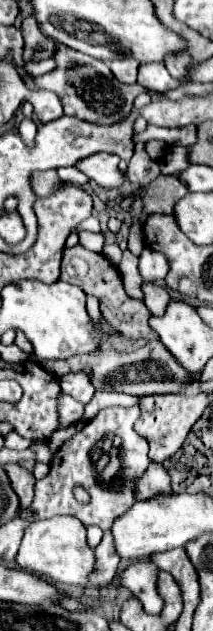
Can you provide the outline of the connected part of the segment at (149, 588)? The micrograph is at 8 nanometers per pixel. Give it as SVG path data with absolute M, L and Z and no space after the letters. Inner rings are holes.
M141 559L137 563L131 563L125 571L117 573L117 577L109 583L99 585L103 587L125 587L131 591L133 597L137 597L149 615L159 615L163 609L163 599L157 593L157 575L159 567L151 559Z

